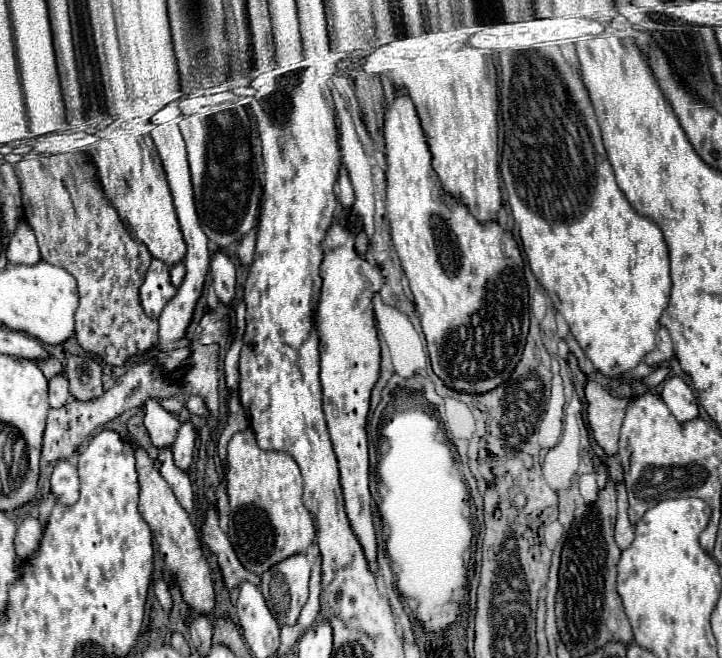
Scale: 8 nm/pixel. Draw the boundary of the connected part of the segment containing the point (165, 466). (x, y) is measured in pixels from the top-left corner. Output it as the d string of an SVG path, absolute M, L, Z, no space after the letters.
M169 446L165 450L161 450L159 454L159 460L161 460L161 476L167 480L167 484L171 486L175 498L179 500L179 504L191 512L193 508L193 490L191 490L191 482L189 482L189 476L175 466L173 462L173 456L171 456L171 450Z

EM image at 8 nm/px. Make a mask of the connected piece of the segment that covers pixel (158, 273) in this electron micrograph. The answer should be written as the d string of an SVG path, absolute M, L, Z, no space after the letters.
M155 260L151 262L149 270L147 270L147 280L141 286L141 304L143 310L147 312L149 318L159 318L161 310L165 308L165 304L177 294L177 288L171 284L171 276L169 276L169 268L165 266L165 262Z

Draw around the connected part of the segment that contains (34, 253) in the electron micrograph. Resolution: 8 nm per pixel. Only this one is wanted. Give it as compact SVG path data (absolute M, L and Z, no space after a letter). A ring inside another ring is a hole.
M25 218L19 222L17 232L9 242L7 258L11 264L37 264L41 260L35 232Z

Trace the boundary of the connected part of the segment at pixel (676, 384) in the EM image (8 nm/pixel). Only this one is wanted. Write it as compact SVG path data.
M673 376L669 380L665 380L663 384L663 392L661 392L663 402L669 406L671 414L683 424L689 422L693 418L699 416L699 408L697 408L697 400L693 390L679 378Z

